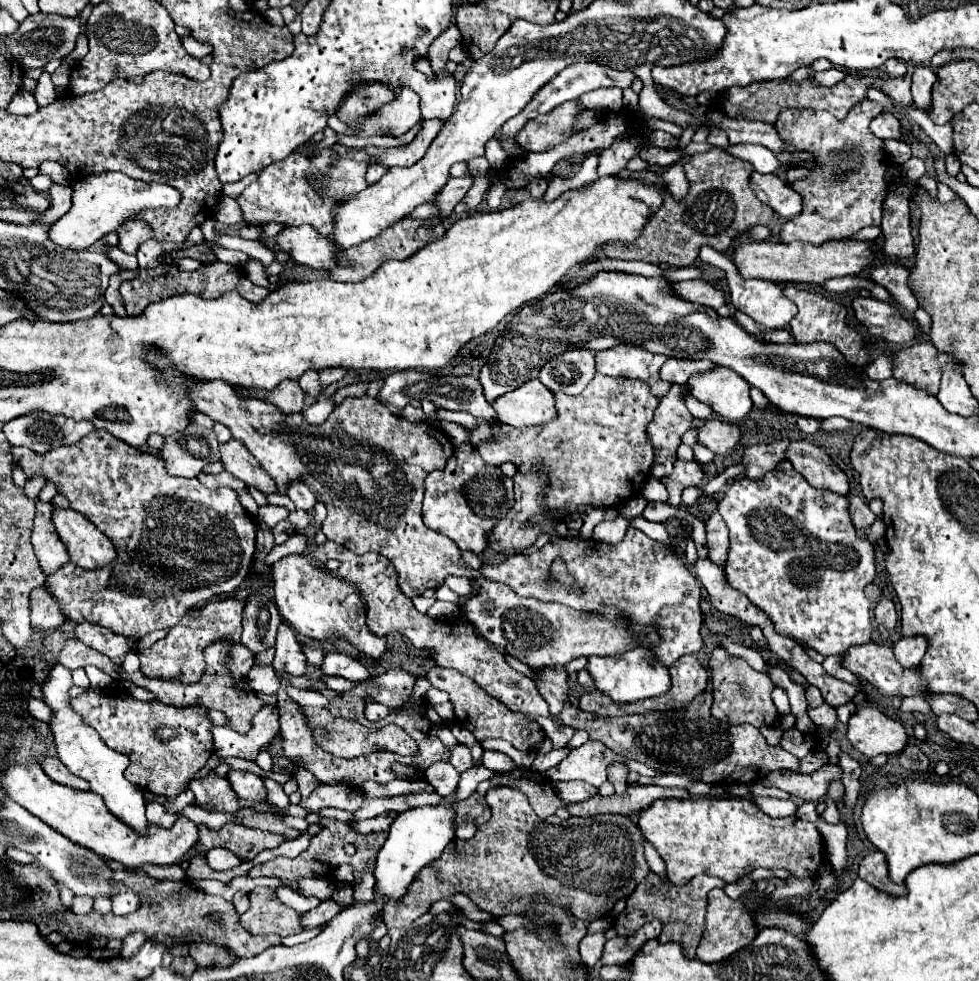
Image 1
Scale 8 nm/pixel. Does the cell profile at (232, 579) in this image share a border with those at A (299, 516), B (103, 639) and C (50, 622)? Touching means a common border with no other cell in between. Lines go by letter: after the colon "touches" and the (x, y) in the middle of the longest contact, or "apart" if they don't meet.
A: apart
B: touches (109, 629)
C: touches (57, 601)

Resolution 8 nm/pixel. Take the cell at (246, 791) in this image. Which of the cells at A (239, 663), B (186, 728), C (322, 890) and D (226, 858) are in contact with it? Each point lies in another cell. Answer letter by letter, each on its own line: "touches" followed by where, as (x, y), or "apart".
A: apart
B: apart
C: apart
D: apart

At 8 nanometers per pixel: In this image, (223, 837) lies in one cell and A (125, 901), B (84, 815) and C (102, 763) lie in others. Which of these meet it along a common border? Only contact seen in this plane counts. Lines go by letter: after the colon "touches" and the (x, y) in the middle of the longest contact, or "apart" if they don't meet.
A: apart
B: touches (196, 839)
C: apart

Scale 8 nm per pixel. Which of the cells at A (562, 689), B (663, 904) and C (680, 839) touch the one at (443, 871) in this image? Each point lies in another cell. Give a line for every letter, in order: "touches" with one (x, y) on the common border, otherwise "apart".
A: apart
B: touches (638, 883)
C: touches (639, 829)

